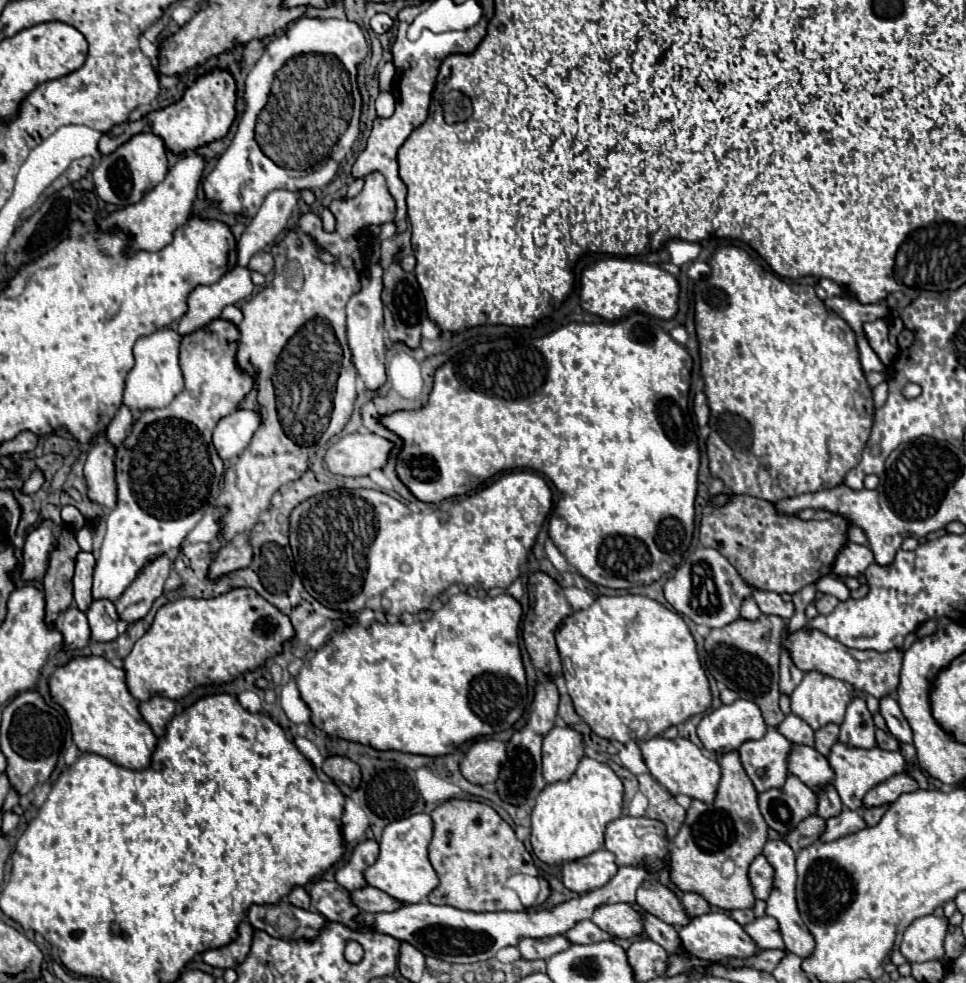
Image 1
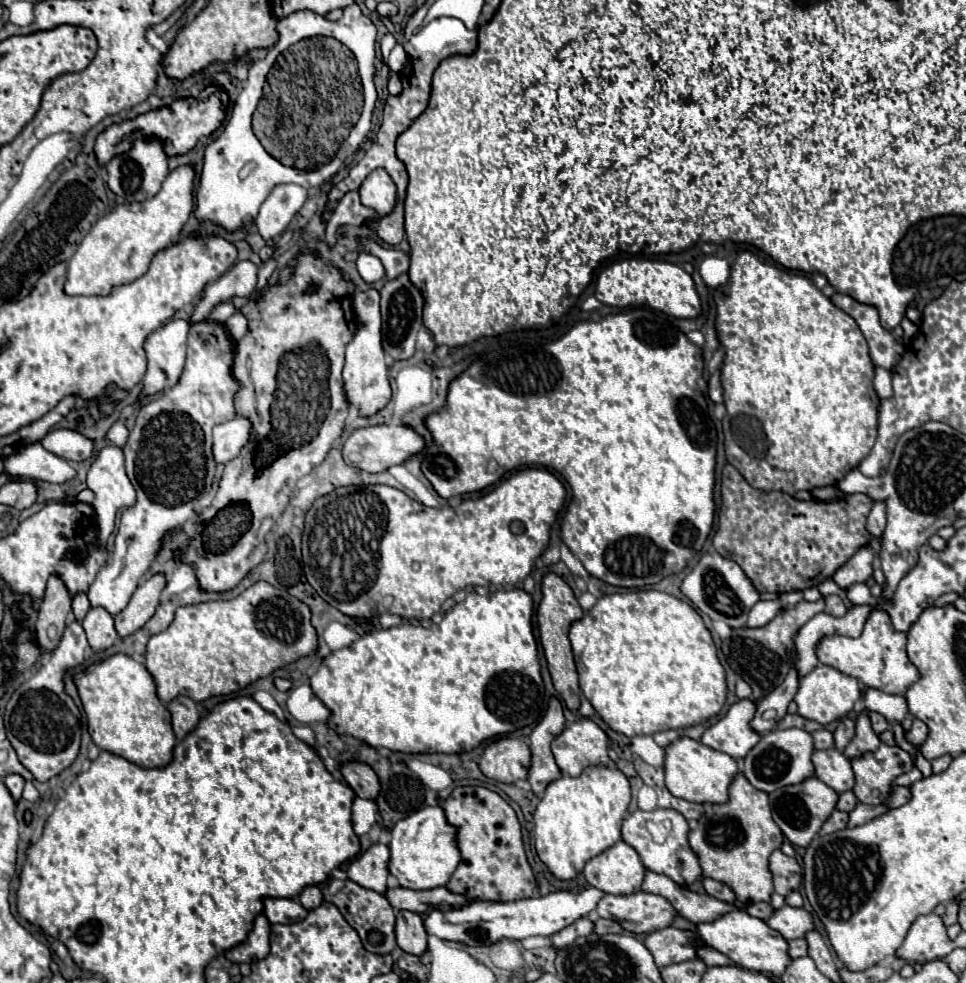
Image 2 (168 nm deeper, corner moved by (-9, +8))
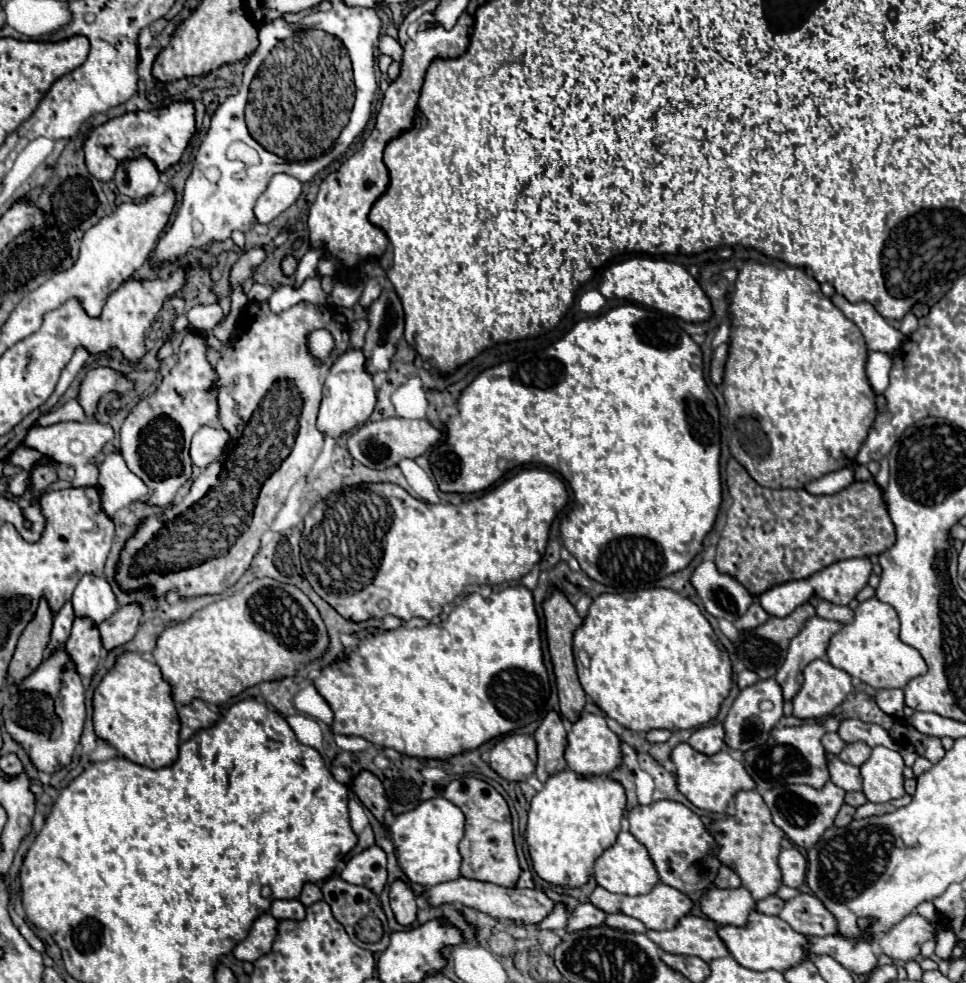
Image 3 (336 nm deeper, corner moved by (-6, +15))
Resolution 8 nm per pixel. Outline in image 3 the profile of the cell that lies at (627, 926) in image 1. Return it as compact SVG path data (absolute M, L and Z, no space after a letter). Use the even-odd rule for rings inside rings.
M658 882L648 894L640 894L640 896L622 896L622 894L614 894L614 892L608 892L606 888L598 886L592 896L590 896L590 902L600 908L602 912L610 914L610 912L622 912L626 916L632 916L636 920L640 920L646 928L650 930L670 930L674 928L674 924L686 916L692 908L692 900L688 896L684 896L680 890L672 888L672 886L666 886L662 882Z

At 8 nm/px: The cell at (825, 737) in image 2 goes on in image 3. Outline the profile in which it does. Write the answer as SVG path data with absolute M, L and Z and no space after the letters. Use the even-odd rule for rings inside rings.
M826 732L822 736L822 746L826 748L826 752L832 752L832 754L838 754L842 748L844 748L844 740L836 734L836 732Z

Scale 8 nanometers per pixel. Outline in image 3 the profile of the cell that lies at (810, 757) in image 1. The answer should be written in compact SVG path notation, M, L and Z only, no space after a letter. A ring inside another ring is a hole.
M826 754L828 758L828 772L830 772L830 780L846 790L846 792L852 792L852 790L860 790L862 788L862 778L860 778L860 768L858 766L852 766L852 764L844 764L838 756L834 754Z

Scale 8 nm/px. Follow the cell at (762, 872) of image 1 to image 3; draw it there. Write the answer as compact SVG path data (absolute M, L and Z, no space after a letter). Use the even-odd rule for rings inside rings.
M798 848L782 850L778 856L778 864L782 870L782 884L790 888L798 888L806 876L806 858L800 854Z

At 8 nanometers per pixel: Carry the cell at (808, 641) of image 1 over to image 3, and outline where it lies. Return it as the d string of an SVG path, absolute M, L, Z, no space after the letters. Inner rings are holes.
M870 598L870 606L858 604L854 610L854 620L830 638L826 650L828 660L836 668L860 678L872 688L904 688L912 678L926 674L928 668L920 652L900 640L898 630L900 620L896 610L878 598Z

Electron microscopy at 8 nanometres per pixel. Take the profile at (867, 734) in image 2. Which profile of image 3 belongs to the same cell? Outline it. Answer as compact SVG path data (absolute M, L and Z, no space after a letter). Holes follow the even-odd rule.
M864 742L846 744L844 750L840 752L840 760L848 762L848 764L854 764L854 766L862 766L868 760L870 752L872 752L872 748L868 748L868 744L864 744Z

